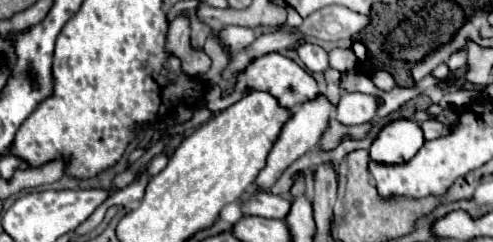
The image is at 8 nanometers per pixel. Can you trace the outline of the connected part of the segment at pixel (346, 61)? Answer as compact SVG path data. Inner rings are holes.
M337 47L337 49L329 51L329 65L341 73L351 71L355 67L355 63L357 63L357 57L351 49L339 49Z

